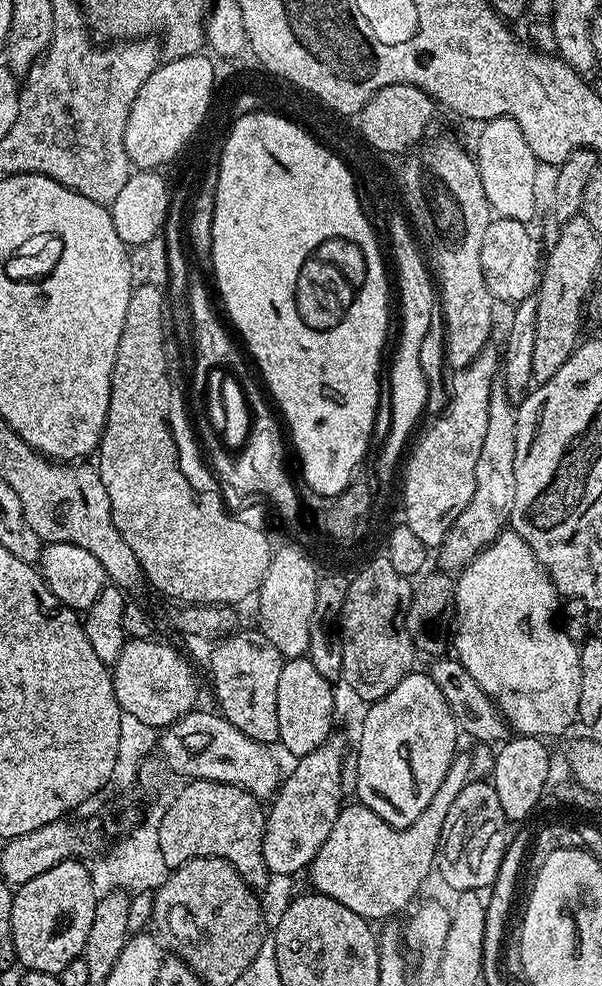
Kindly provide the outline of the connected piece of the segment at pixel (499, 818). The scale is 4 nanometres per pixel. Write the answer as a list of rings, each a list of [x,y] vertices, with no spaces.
[[[473,779],[464,787],[462,794],[454,798],[454,806],[450,806],[450,814],[446,814],[438,853],[438,876],[440,872],[441,878],[453,888],[453,893],[492,887],[502,865],[505,843],[510,839],[505,831],[505,817],[502,802],[498,802],[498,794],[487,779]]]

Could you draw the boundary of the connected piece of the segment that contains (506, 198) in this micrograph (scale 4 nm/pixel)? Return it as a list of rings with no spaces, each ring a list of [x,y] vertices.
[[[497,118],[483,125],[480,137],[476,140],[474,159],[480,177],[482,190],[486,190],[488,205],[497,217],[531,221],[535,214],[538,201],[535,198],[535,170],[538,165],[536,155],[526,146],[526,138],[518,126],[518,122],[507,118]]]

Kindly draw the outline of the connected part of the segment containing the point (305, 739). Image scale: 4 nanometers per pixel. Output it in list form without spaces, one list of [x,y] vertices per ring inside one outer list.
[[[306,658],[285,659],[282,674],[278,674],[278,734],[279,743],[284,744],[292,758],[318,750],[333,735],[333,685],[333,681],[318,674],[314,662]]]

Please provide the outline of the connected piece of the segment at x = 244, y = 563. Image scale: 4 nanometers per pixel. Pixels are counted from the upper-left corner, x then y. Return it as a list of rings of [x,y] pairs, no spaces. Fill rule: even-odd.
[[[138,284],[133,287],[130,294],[130,306],[126,310],[126,326],[122,326],[122,338],[118,338],[118,354],[114,362],[114,374],[112,375],[112,389],[110,390],[110,406],[104,432],[100,435],[100,446],[98,449],[98,467],[102,486],[106,486],[106,494],[110,494],[110,510],[114,518],[114,526],[118,526],[118,534],[126,538],[126,546],[134,550],[134,558],[144,571],[144,579],[149,585],[152,584],[164,596],[169,596],[172,602],[180,604],[226,604],[229,606],[239,605],[239,600],[244,600],[248,595],[259,593],[260,583],[264,580],[266,570],[272,561],[274,544],[268,541],[266,530],[266,514],[260,506],[248,506],[241,510],[240,520],[230,516],[224,506],[222,496],[218,490],[218,484],[211,472],[208,471],[197,440],[197,435],[188,416],[186,408],[186,396],[188,397],[189,383],[186,374],[182,372],[181,364],[168,354],[168,350],[174,350],[178,342],[172,330],[172,322],[168,318],[166,308],[166,292],[159,284]]]

